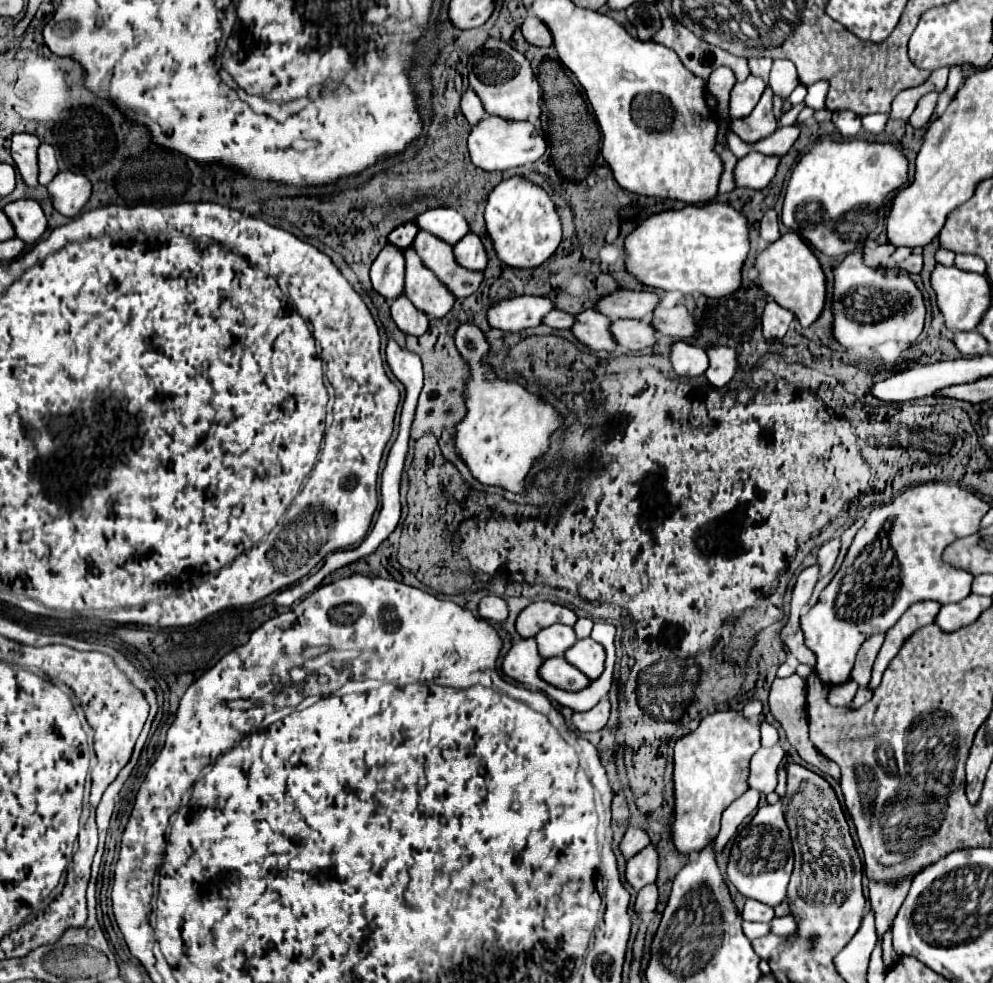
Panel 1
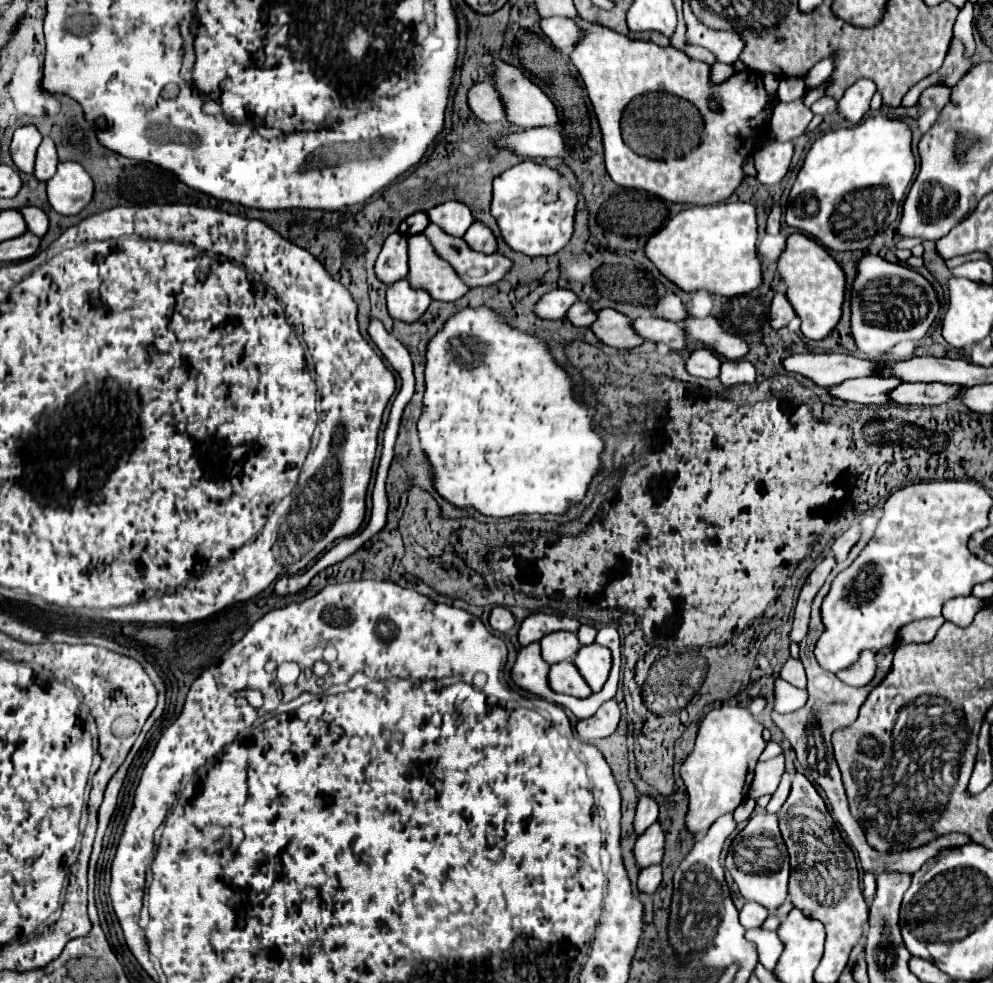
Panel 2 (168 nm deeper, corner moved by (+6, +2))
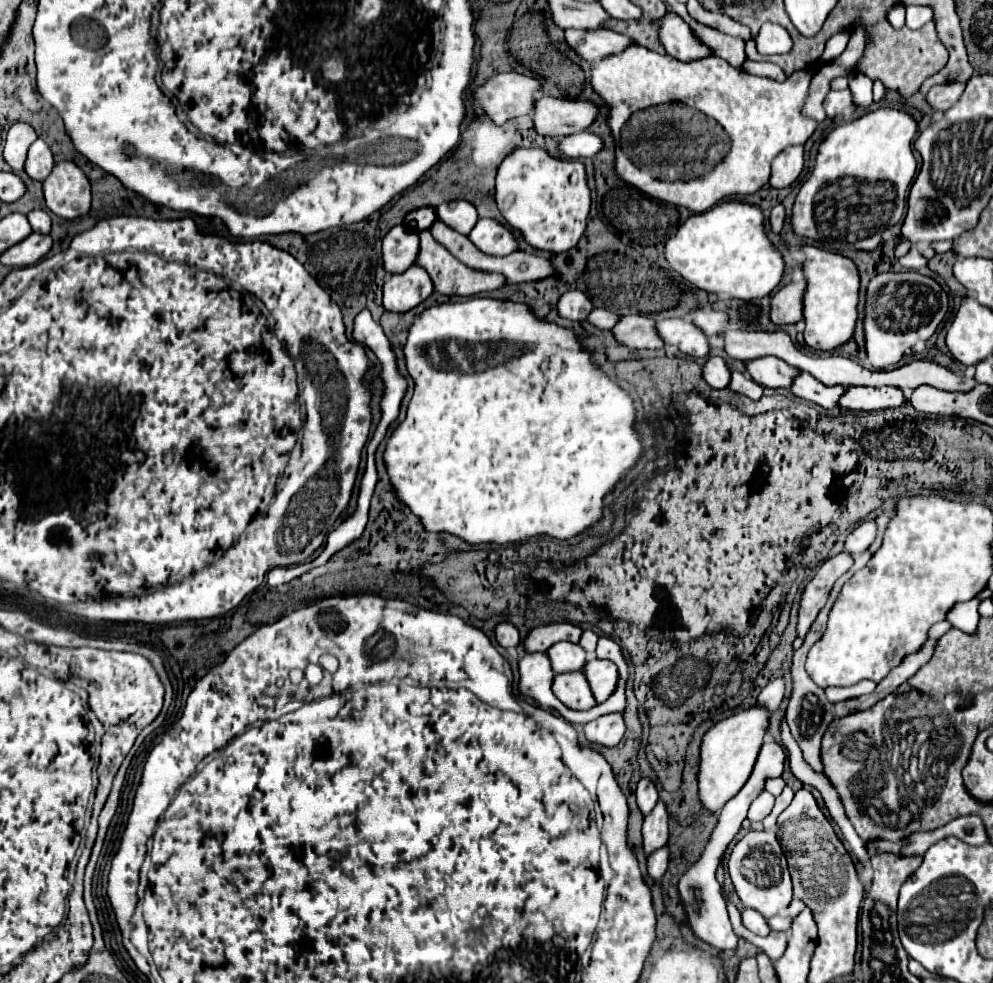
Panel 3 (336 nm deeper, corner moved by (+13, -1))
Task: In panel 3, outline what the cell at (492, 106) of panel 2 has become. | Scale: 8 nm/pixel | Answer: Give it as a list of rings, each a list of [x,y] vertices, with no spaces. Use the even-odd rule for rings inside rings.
[[[515,70],[497,74],[475,90],[475,98],[483,104],[495,124],[505,124],[511,118],[531,114],[539,94],[541,82]]]

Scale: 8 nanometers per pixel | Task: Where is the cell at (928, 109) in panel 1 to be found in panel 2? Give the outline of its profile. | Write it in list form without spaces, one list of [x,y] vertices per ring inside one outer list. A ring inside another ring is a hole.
[[[944,85],[928,87],[922,91],[922,95],[918,99],[918,107],[928,107],[928,109],[940,111],[944,107],[944,103],[948,103],[948,95],[950,95],[950,89]]]

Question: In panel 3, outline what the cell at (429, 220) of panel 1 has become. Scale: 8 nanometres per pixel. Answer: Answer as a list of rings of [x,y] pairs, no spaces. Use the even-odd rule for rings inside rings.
[[[467,200],[445,202],[445,204],[437,206],[435,212],[437,212],[437,218],[441,222],[445,222],[447,226],[451,226],[453,230],[457,230],[457,232],[461,232],[465,236],[473,230],[473,226],[479,220],[475,206],[471,202],[467,202]]]

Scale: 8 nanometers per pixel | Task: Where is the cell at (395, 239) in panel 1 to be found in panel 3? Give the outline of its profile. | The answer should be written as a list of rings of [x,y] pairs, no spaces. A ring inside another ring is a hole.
[[[419,208],[419,210],[409,212],[409,214],[405,216],[403,224],[409,226],[409,230],[417,230],[417,232],[421,232],[421,230],[431,228],[431,224],[433,224],[435,220],[437,220],[437,214],[435,214],[433,208]]]

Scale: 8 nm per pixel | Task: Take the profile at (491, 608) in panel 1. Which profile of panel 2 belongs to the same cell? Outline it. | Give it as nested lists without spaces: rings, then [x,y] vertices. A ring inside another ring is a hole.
[[[494,607],[494,609],[490,611],[488,621],[490,621],[492,629],[502,631],[502,633],[506,633],[506,631],[510,631],[510,629],[514,627],[514,615],[512,615],[510,609],[506,609],[506,607]]]

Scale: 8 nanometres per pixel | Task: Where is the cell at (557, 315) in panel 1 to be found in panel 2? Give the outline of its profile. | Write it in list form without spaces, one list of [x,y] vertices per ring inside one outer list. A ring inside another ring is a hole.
[[[574,303],[574,305],[568,309],[566,319],[568,319],[570,323],[574,323],[576,327],[588,327],[590,323],[594,323],[596,315],[594,315],[594,311],[592,311],[586,303]]]

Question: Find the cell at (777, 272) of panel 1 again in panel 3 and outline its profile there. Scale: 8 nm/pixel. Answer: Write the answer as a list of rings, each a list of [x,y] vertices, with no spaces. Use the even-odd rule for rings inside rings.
[[[803,246],[807,262],[803,264],[807,276],[805,292],[805,342],[815,350],[835,350],[849,342],[855,334],[857,304],[859,304],[859,270],[855,262],[843,254],[827,252],[815,246]]]

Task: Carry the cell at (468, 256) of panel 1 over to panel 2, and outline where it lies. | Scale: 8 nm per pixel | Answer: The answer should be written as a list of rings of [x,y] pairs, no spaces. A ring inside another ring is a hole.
[[[478,221],[472,223],[472,227],[466,231],[464,241],[468,243],[468,247],[472,247],[474,251],[484,253],[484,255],[496,251],[496,237],[492,235],[492,231],[486,225],[482,225]]]

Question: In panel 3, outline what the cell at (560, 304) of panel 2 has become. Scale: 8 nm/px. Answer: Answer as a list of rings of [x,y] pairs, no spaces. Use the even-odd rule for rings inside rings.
[[[573,290],[573,292],[565,292],[557,304],[559,314],[563,318],[569,320],[587,320],[589,312],[593,310],[591,300],[581,292],[581,290]]]

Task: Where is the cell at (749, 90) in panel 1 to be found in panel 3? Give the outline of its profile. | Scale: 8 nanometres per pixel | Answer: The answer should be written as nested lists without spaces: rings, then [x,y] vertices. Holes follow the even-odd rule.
[[[633,46],[625,50],[625,54],[595,62],[591,70],[591,84],[609,106],[609,126],[613,134],[621,132],[633,112],[667,102],[693,106],[725,126],[725,132],[733,138],[729,158],[725,158],[717,170],[711,170],[705,178],[695,178],[693,182],[661,182],[649,174],[635,172],[629,158],[621,158],[621,150],[617,150],[619,178],[633,184],[647,196],[701,214],[725,196],[743,196],[761,190],[769,182],[769,162],[781,150],[805,144],[811,138],[817,122],[803,114],[803,104],[813,74],[815,70],[807,68],[793,72],[785,82],[775,82],[771,78],[753,76],[741,68],[733,68],[723,58],[713,56],[703,58],[701,62],[681,62],[669,54],[657,54],[643,46]]]

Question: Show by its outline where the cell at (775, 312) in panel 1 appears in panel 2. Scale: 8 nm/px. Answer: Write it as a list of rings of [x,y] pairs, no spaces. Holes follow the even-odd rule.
[[[776,293],[774,299],[772,299],[772,305],[770,305],[770,325],[774,329],[782,329],[788,325],[788,321],[794,317],[794,309],[792,305],[788,303],[786,295],[784,293]]]

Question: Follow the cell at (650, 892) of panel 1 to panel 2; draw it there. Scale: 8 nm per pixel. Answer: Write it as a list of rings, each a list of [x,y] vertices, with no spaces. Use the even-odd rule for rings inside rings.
[[[660,865],[648,867],[648,869],[640,871],[640,877],[638,877],[638,891],[652,895],[652,893],[658,889],[660,881],[662,881],[662,867],[660,867]]]

